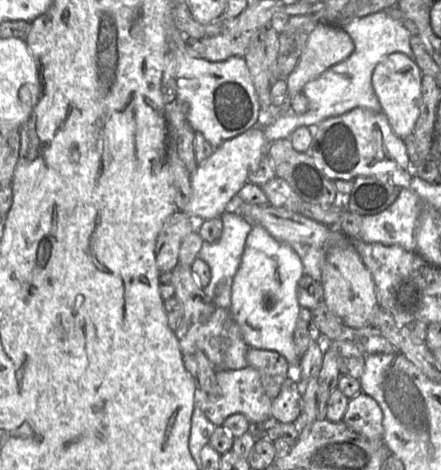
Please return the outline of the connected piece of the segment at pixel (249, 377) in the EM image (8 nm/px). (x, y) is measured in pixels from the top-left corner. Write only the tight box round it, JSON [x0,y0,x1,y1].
[197,365,272,426]

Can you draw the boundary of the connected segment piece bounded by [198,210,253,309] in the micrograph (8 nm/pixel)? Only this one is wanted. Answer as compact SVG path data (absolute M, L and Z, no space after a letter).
M228 210L220 217L223 223L223 230L220 238L213 243L204 242L198 257L208 264L211 271L210 282L203 288L205 295L216 306L230 309L233 278L239 268L246 238L251 231L253 224L243 219L236 212Z

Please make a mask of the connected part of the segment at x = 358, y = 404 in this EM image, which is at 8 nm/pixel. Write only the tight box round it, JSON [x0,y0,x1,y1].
[343,390,383,440]

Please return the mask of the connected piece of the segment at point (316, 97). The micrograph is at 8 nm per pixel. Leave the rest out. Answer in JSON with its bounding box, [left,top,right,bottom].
[258,10,412,143]

